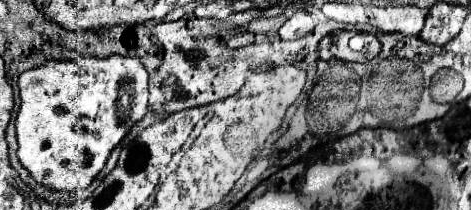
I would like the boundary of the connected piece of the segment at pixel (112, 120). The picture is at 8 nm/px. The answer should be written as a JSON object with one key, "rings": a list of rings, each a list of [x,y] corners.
{"rings":[[[111,55],[107,59],[97,59],[97,57],[83,57],[77,61],[47,61],[41,67],[29,69],[25,73],[21,73],[19,77],[19,89],[21,89],[21,109],[17,115],[17,141],[19,141],[19,163],[29,171],[29,175],[45,189],[51,191],[83,191],[87,189],[93,179],[99,175],[99,171],[105,167],[111,151],[115,149],[115,145],[119,141],[123,141],[123,137],[133,129],[133,125],[137,121],[141,121],[147,113],[147,99],[149,99],[149,89],[147,89],[147,69],[143,67],[143,63],[135,57],[121,57],[121,55]]]}

